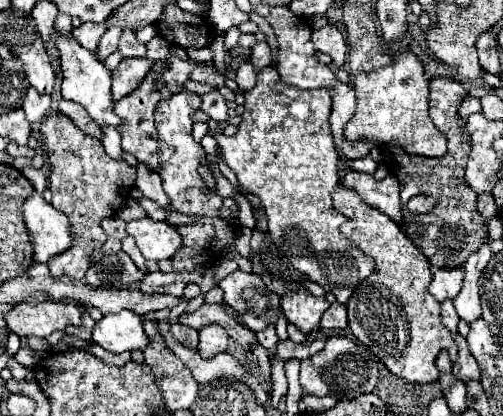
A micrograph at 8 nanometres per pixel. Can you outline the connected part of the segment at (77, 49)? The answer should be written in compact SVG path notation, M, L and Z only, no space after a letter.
M56 34L56 48L60 54L60 66L62 66L62 98L78 102L86 108L86 112L92 116L92 120L100 126L120 126L122 118L118 118L112 112L112 94L110 94L110 72L104 68L104 64L96 58L96 54L82 48L72 34Z

